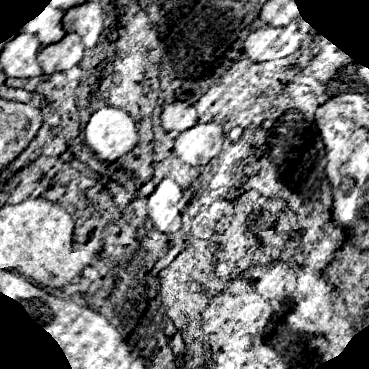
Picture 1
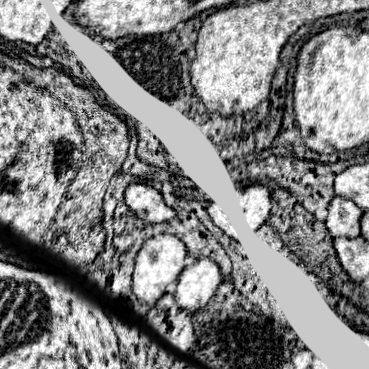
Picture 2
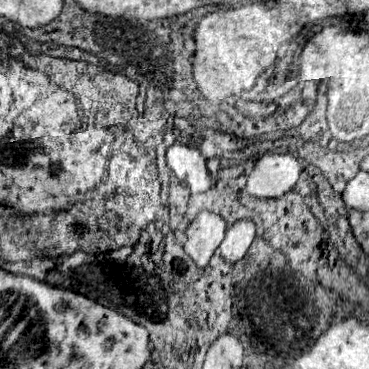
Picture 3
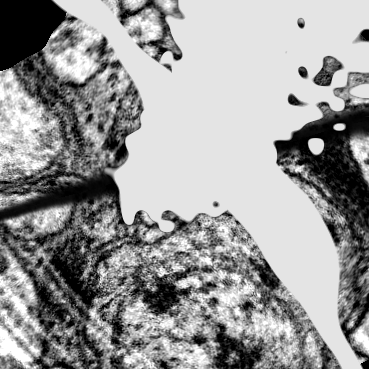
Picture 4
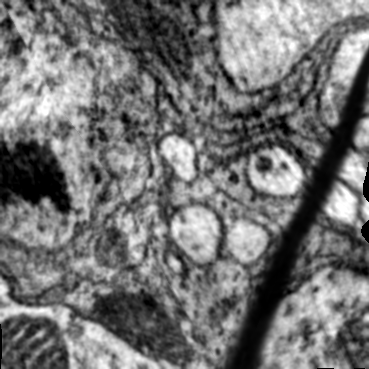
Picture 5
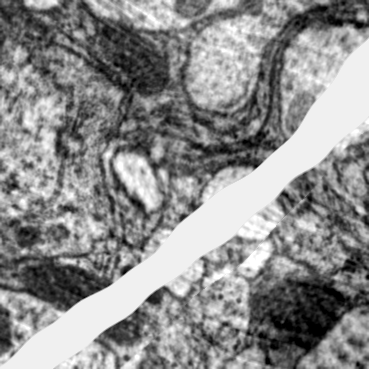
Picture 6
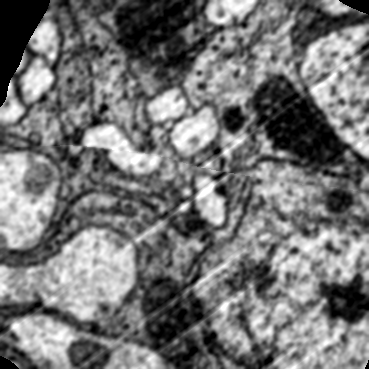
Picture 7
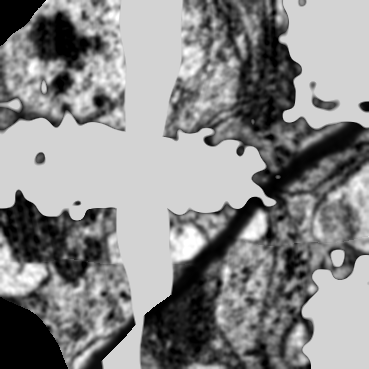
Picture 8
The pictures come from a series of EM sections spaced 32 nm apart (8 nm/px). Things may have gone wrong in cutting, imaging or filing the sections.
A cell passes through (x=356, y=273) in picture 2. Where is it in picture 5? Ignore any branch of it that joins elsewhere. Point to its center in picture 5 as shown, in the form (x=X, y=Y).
(x=337, y=204)

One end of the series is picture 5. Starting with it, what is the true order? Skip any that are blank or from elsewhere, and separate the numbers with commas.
5, 1, 8, 3, 6, 7, 4, 2

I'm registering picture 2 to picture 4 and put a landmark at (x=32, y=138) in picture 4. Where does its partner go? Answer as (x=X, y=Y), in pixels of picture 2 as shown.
(x=329, y=122)

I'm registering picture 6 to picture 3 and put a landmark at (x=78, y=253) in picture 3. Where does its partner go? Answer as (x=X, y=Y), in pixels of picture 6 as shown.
(x=29, y=258)

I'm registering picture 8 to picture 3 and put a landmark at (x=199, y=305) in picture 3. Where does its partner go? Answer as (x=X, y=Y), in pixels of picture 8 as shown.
(x=110, y=296)

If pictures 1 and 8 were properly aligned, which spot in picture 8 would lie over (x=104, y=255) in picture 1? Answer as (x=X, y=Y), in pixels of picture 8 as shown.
(x=303, y=133)

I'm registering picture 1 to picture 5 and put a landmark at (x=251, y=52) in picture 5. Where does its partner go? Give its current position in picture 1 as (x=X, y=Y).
(x=35, y=242)

